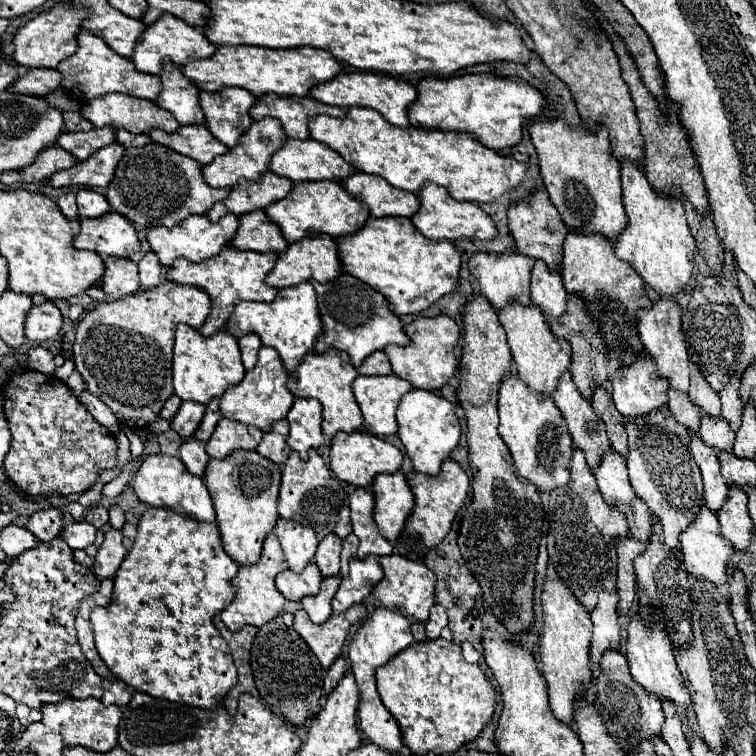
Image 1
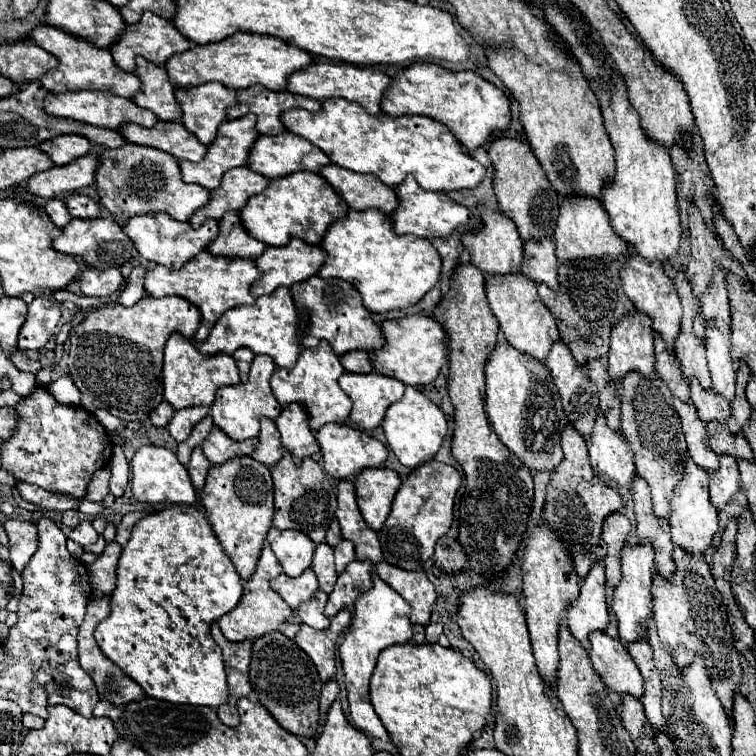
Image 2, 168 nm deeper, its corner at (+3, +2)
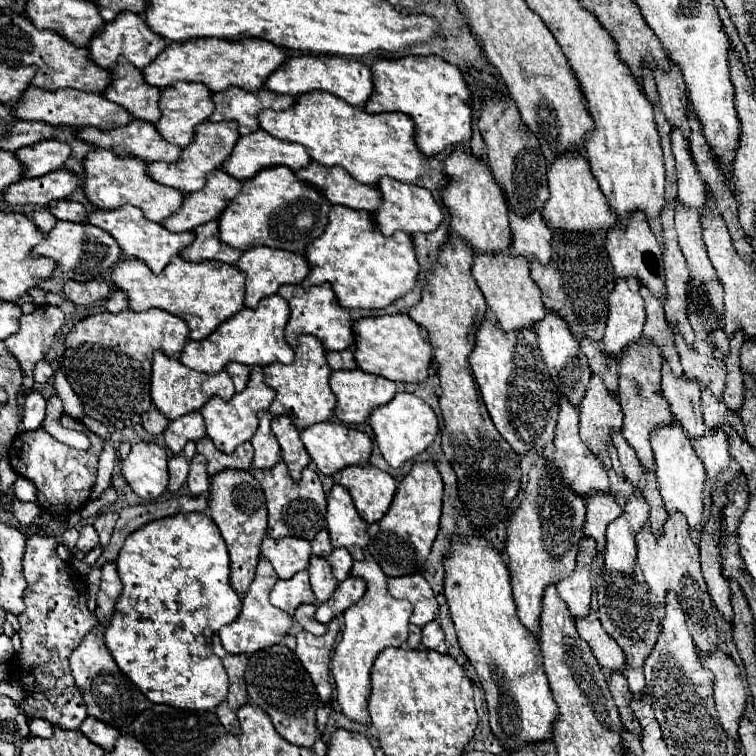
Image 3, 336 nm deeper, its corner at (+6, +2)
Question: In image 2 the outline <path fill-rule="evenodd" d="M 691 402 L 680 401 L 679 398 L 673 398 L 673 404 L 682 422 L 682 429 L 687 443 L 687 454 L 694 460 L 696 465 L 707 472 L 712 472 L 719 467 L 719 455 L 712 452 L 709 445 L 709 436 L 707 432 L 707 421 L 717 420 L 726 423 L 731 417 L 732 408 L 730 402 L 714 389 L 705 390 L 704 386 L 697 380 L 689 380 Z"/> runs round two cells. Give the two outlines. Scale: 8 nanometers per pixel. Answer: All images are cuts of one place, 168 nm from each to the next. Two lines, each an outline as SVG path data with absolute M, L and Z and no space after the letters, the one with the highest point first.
M689 380L691 403L696 406L697 416L702 422L717 420L726 423L731 417L730 402L714 389L705 390L697 380Z
M673 398L673 404L682 422L688 457L707 472L718 469L719 455L712 452L706 423L697 416L696 406L679 398Z

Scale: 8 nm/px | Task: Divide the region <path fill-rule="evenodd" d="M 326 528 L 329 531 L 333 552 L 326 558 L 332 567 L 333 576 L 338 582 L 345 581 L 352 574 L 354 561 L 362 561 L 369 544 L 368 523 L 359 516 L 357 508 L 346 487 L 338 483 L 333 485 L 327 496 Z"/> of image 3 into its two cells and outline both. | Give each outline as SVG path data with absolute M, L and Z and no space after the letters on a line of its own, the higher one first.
M336 483L329 491L325 521L333 548L345 547L354 561L362 561L370 540L368 523L357 513L343 485Z
M345 547L333 548L333 552L326 558L332 567L333 576L338 582L345 581L352 574L353 557Z

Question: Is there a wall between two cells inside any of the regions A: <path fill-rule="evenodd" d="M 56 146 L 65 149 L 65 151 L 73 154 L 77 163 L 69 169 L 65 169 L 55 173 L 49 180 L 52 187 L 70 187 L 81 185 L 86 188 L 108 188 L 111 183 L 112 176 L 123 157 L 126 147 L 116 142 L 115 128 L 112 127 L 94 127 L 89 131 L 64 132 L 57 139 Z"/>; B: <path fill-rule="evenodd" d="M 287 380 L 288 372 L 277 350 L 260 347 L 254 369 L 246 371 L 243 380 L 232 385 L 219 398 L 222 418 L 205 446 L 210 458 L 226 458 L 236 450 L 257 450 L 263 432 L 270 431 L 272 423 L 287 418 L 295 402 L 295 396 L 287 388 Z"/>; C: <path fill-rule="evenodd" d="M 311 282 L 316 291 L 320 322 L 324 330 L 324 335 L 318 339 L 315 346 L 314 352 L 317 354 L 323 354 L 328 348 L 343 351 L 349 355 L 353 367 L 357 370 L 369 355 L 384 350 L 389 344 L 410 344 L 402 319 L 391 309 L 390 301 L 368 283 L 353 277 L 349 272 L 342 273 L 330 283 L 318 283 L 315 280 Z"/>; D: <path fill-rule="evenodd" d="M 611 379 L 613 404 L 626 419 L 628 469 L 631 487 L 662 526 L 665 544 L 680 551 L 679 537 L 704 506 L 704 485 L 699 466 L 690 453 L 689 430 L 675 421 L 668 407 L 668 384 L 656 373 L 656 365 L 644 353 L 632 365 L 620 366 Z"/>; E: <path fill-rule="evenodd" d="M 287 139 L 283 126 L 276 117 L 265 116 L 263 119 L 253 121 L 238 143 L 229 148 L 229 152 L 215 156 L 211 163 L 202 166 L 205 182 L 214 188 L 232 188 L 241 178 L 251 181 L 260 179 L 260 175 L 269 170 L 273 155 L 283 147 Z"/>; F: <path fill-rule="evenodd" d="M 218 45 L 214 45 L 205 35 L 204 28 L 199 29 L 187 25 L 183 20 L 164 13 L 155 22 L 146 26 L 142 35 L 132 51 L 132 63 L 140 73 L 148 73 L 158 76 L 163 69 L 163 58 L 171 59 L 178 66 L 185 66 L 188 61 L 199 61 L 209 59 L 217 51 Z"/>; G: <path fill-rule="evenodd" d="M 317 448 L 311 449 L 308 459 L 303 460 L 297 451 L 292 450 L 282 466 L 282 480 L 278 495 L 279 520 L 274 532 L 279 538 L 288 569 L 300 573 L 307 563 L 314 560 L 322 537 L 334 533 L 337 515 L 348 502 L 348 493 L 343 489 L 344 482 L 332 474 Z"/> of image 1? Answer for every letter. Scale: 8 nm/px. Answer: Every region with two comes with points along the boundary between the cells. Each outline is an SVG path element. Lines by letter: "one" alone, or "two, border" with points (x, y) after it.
A: two, border (115, 142), (113, 141), (101, 146), (86, 159), (77, 161)
B: two, border (222, 418), (233, 418), (247, 425), (256, 426), (263, 431)
C: one
D: two, border (667, 406), (663, 406), (654, 413), (626, 422)
E: one
F: one
G: two, border (280, 518), (292, 518), (309, 526), (320, 539)

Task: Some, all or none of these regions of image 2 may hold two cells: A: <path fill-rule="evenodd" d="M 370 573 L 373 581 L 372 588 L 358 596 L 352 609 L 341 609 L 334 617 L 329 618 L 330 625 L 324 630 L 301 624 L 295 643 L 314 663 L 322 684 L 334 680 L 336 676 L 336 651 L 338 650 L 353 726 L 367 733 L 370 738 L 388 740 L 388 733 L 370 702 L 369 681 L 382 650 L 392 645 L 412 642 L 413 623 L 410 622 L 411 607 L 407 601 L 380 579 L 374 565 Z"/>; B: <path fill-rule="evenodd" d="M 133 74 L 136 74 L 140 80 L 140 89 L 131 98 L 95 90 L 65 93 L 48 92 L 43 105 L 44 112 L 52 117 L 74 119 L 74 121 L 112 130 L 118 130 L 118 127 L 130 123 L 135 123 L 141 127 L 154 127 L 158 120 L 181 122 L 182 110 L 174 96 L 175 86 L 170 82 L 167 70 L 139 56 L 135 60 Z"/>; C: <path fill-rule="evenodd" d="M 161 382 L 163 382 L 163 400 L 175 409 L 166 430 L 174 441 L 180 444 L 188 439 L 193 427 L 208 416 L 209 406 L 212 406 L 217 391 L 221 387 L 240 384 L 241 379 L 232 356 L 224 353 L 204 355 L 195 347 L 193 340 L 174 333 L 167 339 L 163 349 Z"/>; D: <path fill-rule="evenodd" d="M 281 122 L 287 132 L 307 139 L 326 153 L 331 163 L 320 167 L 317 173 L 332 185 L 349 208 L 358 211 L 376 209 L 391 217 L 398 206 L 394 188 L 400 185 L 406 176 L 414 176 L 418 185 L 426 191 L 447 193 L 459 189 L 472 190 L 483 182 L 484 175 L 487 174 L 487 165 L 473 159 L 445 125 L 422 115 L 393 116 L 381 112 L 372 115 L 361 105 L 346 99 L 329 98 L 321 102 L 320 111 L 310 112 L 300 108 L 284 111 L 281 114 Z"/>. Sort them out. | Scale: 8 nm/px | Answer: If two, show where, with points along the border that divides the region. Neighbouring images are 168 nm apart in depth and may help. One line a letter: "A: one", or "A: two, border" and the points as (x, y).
A: two, border (352, 609), (349, 625), (341, 635), (337, 643), (337, 649)
B: two, border (130, 98), (139, 106), (150, 110), (159, 119)
C: two, border (208, 406), (187, 406), (175, 411)
D: two, border (331, 163), (333, 162), (356, 172), (373, 174), (393, 188)

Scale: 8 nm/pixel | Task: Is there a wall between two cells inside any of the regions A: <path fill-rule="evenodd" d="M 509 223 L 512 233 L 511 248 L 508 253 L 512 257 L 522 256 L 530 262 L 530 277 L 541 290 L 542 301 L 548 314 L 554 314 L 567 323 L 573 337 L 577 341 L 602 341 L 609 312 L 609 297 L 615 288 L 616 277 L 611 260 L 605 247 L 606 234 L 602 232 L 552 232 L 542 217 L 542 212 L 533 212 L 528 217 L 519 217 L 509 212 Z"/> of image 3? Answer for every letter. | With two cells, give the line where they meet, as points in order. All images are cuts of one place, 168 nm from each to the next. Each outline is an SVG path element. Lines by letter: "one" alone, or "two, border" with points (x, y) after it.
A: two, border (553, 233), (551, 235), (551, 255), (548, 263), (539, 263), (535, 259), (529, 261)

